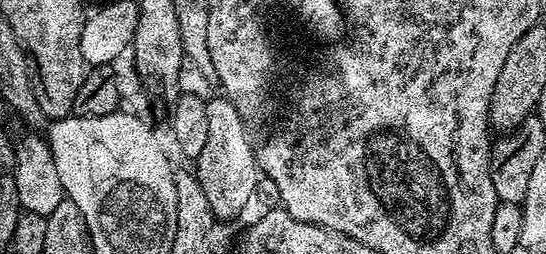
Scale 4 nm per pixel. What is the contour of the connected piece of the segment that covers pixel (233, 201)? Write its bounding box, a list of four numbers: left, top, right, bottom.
[193,96,257,222]

